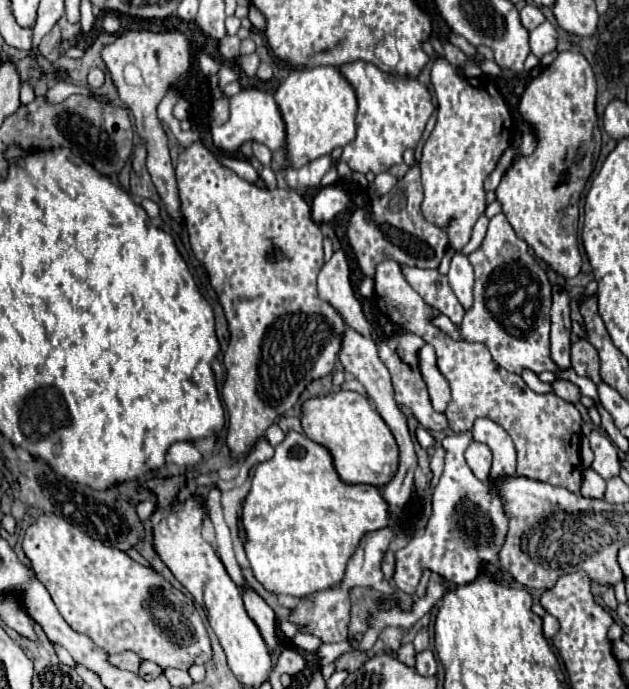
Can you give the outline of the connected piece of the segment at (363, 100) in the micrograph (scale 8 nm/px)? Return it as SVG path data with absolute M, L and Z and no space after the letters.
M362 60L340 66L340 72L348 78L358 96L356 140L344 148L342 162L362 174L386 172L390 166L402 162L404 150L416 148L424 126L434 112L432 94L418 78L406 80L396 74L382 72L378 66Z

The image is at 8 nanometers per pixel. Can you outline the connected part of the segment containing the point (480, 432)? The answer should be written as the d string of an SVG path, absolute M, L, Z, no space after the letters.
M478 418L472 428L474 440L486 444L494 454L494 464L490 476L514 476L516 468L516 450L508 432L492 422L490 418Z

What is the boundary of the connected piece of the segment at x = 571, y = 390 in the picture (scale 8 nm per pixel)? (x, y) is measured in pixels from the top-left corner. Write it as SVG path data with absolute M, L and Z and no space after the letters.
M556 380L552 386L554 386L554 394L560 396L562 400L572 402L572 404L576 404L580 400L580 388L576 384L572 384L568 380Z

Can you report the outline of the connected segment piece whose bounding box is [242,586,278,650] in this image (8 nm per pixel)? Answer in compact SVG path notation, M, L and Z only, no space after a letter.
M244 588L244 606L246 606L246 612L248 616L256 622L266 646L270 650L274 650L278 646L278 628L276 628L276 618L274 618L274 612L272 608L252 590L252 588Z

